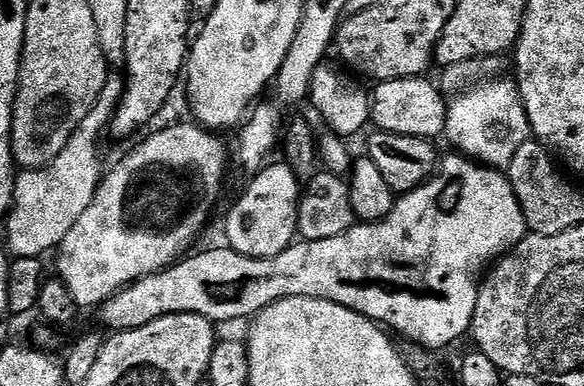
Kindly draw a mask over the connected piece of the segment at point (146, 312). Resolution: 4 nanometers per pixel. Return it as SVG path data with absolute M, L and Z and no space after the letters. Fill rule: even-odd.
M463 155L452 156L456 157L448 157L445 161L443 158L439 162L436 172L424 184L418 186L414 191L403 194L390 211L390 215L386 215L386 219L371 223L353 223L349 229L342 231L342 235L334 235L334 239L318 239L317 241L300 239L286 251L282 251L282 255L274 255L273 257L247 257L227 247L208 249L205 253L193 252L191 255L177 261L175 265L170 265L167 269L161 269L159 273L151 273L150 276L143 277L141 281L136 281L133 285L127 285L125 289L121 289L119 293L116 293L103 305L99 306L100 321L105 325L103 328L108 331L137 329L138 327L146 327L146 323L154 323L154 319L159 317L178 315L179 313L202 315L213 323L240 321L243 317L248 317L247 319L255 318L256 314L266 307L270 307L275 301L281 301L287 297L309 297L310 299L326 299L330 303L338 303L350 311L359 313L361 317L368 317L371 321L387 327L393 334L401 333L399 336L405 341L412 341L416 345L424 345L427 349L433 351L441 351L440 349L454 344L463 333L465 336L471 330L474 307L480 294L482 274L489 268L490 263L503 257L504 254L512 252L512 248L520 241L523 241L528 233L528 224L524 222L522 207L510 187L507 176L501 170L479 164Z

